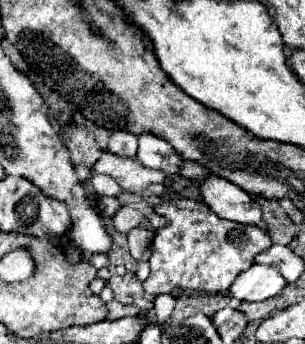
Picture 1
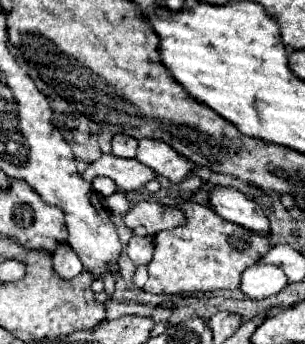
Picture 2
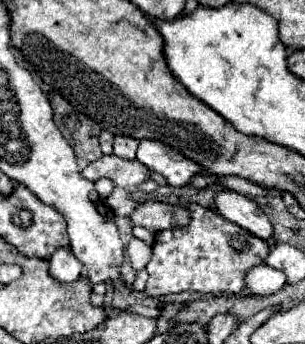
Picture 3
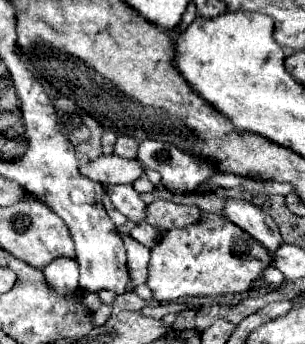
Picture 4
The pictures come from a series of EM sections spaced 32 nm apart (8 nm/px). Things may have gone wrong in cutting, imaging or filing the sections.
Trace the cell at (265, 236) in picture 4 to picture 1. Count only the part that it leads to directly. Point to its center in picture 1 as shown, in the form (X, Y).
(230, 202)

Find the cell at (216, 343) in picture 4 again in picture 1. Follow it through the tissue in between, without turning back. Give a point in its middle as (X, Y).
(231, 324)

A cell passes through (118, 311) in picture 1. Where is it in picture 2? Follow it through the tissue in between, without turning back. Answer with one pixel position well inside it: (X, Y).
(114, 310)

